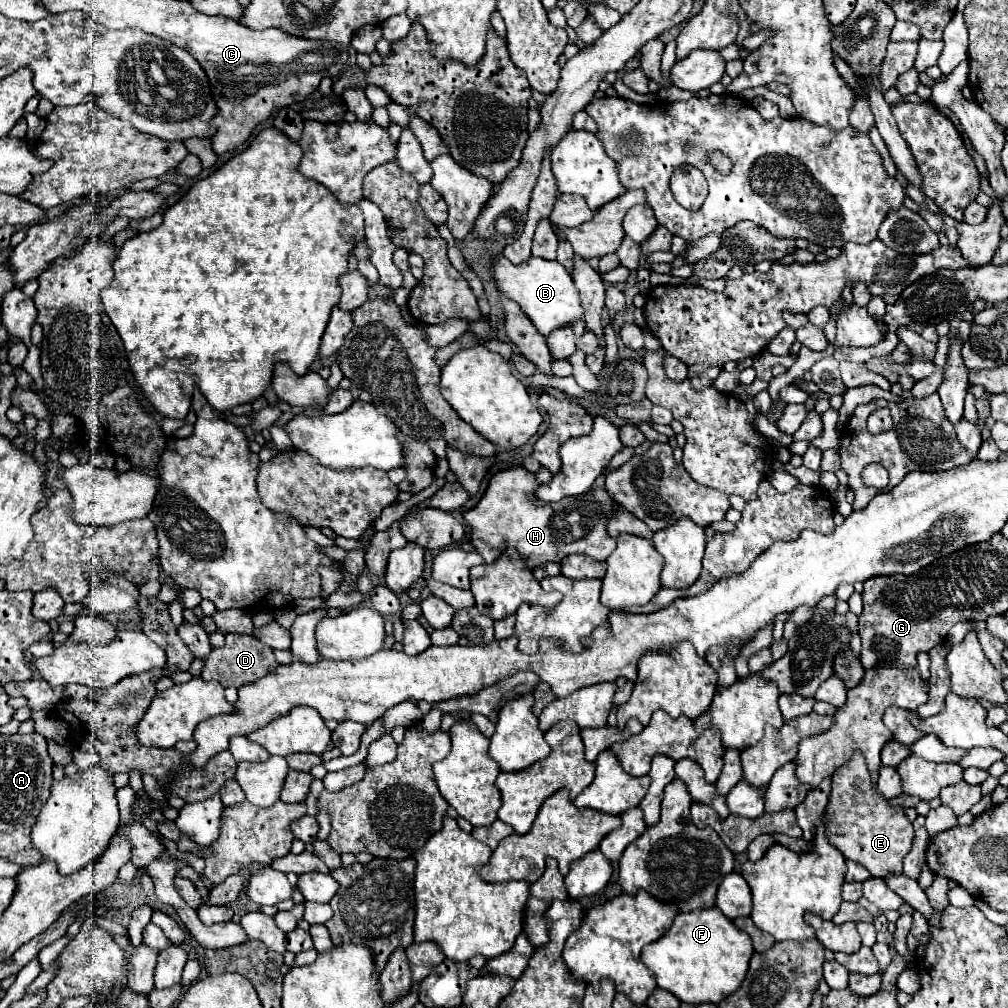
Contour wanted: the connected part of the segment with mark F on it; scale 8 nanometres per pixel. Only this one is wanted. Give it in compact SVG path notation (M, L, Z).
M716 906L678 914L672 928L652 946L642 950L642 962L654 974L658 988L672 992L686 1004L718 1004L742 984L750 956L754 954L750 936L740 932Z

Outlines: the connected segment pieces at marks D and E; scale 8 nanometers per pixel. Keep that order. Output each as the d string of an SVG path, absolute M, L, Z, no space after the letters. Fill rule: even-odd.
M226 634L226 646L222 648L214 648L212 654L208 658L204 658L204 668L202 668L202 678L206 682L216 680L220 682L224 688L226 686L236 686L240 688L242 684L252 684L260 678L264 678L266 674L270 674L272 670L278 668L278 662L272 654L272 648L262 644L258 638L252 636L244 636L244 634Z
M854 754L854 760L850 760L838 774L834 774L834 784L830 792L830 800L826 806L826 838L830 844L834 844L848 860L854 860L870 870L872 876L886 876L888 872L902 872L902 860L912 848L914 830L908 818L904 816L902 808L892 808L872 786L870 774L866 770L866 762Z

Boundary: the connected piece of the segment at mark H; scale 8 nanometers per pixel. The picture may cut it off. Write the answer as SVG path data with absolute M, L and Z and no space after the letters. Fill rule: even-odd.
M522 466L498 472L484 492L482 500L464 514L470 524L470 542L486 562L500 558L506 548L514 548L530 570L550 562L562 562L564 556L584 554L604 562L616 548L616 540L606 532L608 520L618 512L618 502L606 488L588 490L582 496L568 496L554 504L534 504L534 492L540 486L536 474Z

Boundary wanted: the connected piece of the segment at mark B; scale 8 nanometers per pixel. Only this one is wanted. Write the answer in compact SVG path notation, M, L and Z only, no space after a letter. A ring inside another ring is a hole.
M500 254L494 260L494 280L498 290L502 290L520 304L524 314L532 320L532 324L538 328L542 336L548 336L558 328L570 326L576 320L584 320L584 306L580 302L580 294L568 270L556 260L532 256L522 264L510 264L510 260Z

